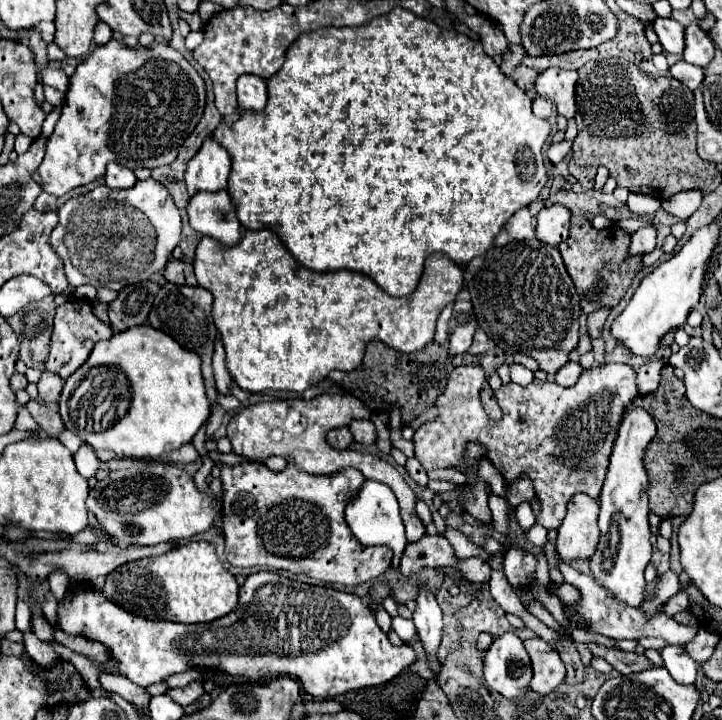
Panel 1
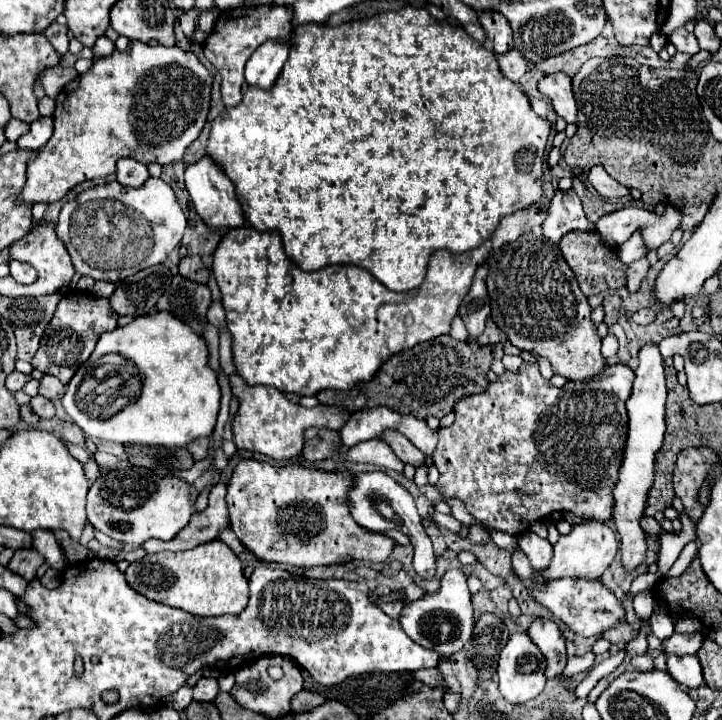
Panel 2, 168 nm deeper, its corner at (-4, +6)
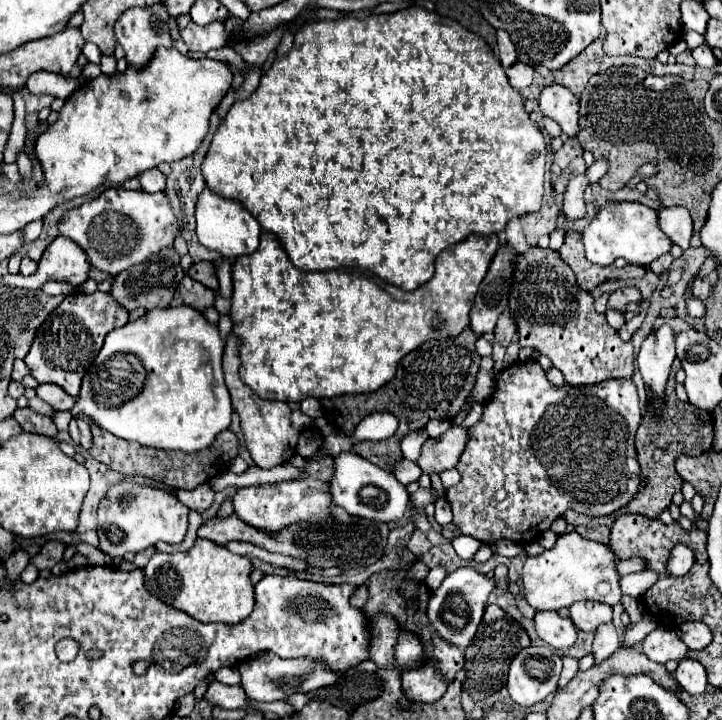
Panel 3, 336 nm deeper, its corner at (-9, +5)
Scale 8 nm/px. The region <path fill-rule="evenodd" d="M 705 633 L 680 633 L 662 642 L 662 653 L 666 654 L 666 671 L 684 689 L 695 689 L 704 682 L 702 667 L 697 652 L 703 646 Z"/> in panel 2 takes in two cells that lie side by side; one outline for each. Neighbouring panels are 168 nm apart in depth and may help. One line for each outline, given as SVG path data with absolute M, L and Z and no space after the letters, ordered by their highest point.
M673 632L673 635L666 642L662 642L662 653L696 656L701 646L703 646L705 637L706 635L703 632Z
M666 654L666 671L684 689L695 689L704 682L699 658L694 655Z

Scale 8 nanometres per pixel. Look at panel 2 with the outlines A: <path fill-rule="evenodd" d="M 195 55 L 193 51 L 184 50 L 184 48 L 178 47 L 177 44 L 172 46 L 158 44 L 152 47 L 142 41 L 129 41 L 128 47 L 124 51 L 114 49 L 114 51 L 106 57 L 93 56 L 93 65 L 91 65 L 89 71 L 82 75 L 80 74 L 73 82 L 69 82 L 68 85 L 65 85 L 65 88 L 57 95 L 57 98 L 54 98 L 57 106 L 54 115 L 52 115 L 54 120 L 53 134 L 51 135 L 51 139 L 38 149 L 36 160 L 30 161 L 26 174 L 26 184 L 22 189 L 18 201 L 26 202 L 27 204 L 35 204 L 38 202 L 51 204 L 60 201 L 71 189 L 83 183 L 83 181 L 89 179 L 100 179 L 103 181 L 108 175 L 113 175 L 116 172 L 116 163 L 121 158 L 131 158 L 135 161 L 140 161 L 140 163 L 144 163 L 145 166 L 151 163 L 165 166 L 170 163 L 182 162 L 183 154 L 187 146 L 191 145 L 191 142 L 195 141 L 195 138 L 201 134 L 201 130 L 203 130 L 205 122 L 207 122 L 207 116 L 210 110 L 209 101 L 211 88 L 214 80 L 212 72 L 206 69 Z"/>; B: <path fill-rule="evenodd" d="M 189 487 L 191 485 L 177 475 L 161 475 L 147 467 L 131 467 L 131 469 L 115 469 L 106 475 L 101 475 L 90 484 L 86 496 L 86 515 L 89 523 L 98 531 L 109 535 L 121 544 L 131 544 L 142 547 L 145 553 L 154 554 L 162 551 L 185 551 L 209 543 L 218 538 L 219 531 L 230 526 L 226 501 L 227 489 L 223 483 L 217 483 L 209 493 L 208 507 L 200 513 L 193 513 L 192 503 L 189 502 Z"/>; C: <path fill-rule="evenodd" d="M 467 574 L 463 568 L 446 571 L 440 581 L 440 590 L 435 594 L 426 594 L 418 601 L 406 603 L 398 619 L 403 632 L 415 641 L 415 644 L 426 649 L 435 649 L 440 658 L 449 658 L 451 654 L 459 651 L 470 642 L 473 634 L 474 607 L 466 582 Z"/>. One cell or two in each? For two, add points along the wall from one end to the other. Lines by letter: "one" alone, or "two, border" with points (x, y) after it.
A: one
B: two, border (193, 513), (189, 523), (168, 540), (151, 537), (139, 545)
C: one

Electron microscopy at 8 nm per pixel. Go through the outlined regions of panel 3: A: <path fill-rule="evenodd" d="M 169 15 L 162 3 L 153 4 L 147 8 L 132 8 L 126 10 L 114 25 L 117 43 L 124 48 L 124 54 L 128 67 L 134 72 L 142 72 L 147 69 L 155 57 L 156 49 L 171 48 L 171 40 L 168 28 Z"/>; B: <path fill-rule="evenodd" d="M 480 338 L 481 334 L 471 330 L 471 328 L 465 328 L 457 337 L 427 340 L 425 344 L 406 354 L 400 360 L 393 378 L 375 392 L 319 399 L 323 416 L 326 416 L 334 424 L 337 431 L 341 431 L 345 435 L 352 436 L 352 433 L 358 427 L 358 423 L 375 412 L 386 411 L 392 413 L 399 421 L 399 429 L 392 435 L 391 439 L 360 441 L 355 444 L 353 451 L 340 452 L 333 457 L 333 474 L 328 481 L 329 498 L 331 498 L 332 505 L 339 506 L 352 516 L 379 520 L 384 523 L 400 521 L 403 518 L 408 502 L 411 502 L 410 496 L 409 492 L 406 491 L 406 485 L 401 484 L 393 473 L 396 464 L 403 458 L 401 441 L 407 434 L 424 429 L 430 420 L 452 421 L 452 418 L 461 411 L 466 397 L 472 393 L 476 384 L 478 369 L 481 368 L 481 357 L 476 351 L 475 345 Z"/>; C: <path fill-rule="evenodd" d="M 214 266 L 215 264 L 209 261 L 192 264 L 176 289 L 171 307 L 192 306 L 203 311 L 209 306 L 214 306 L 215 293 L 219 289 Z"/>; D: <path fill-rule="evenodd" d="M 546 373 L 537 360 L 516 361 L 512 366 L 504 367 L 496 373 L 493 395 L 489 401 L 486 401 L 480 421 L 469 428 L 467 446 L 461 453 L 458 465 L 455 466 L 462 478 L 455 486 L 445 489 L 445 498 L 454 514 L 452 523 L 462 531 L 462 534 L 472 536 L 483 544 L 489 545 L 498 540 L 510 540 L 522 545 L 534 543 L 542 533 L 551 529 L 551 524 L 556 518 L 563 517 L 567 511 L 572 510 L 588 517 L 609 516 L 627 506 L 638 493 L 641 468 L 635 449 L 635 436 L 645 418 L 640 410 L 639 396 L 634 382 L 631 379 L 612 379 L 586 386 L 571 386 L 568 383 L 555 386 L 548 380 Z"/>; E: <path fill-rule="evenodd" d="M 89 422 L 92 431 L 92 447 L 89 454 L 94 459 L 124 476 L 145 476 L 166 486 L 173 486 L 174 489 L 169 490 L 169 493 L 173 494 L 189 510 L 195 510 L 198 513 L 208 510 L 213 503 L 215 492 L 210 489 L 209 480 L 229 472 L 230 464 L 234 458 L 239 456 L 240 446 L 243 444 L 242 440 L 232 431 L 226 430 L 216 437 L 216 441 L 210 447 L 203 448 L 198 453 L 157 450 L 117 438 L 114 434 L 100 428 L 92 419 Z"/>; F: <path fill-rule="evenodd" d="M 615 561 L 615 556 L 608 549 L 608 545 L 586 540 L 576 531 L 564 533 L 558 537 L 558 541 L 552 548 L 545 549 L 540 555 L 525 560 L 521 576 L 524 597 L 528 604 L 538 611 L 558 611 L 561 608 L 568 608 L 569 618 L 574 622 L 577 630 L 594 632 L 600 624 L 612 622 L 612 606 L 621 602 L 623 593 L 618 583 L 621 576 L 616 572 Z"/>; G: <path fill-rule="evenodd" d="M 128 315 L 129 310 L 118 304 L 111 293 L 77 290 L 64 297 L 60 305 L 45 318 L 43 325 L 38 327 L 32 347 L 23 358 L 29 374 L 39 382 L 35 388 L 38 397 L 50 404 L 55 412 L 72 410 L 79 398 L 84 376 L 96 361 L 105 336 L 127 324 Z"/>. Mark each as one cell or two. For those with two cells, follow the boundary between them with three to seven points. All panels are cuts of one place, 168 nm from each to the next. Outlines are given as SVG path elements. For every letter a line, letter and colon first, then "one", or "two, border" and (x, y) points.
A: one
B: two, border (353, 451), (373, 463), (392, 473)
C: two, border (186, 275), (201, 283), (215, 291)
D: one
E: two, border (208, 483), (200, 483), (192, 489), (174, 489)
F: two, border (611, 607), (602, 601), (584, 599), (575, 601), (569, 608)
G: two, border (39, 384), (45, 382), (56, 383), (75, 399)

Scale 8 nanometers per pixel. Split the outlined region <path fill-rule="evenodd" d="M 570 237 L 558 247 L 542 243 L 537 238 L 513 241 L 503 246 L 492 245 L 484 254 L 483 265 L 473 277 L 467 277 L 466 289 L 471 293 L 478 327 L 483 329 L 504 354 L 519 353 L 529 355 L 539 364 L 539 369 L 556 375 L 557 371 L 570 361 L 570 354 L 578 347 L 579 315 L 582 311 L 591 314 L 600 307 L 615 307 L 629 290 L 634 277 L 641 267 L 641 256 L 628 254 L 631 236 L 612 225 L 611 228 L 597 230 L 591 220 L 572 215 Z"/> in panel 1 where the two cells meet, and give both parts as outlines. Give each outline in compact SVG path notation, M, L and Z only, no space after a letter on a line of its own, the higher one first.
M572 215L570 223L570 237L559 244L558 249L579 294L582 311L591 314L600 307L615 307L642 269L641 256L630 257L628 254L631 236L615 225L597 230L591 220L581 216Z
M537 238L510 240L503 246L492 245L483 257L479 271L465 282L478 327L504 354L529 355L541 371L556 375L569 363L571 352L578 347L579 315L582 313L579 294L558 247Z

